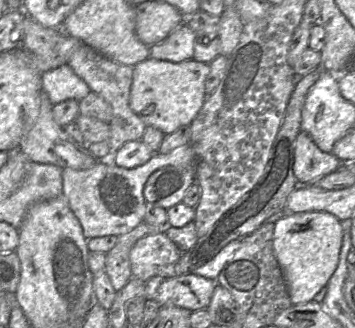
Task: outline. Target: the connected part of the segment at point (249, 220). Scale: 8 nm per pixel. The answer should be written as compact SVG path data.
M320 62L318 68L312 70L306 76L297 79L286 108L283 122L271 147L269 160L257 184L223 214L204 236L198 238L196 244L191 249L183 252L179 260L167 266L159 276L169 278L193 273L195 269L212 260L230 242L251 235L266 223L270 217L285 211L289 195L298 186L298 181L294 174L294 157L296 139L301 131L302 109L310 89L323 71Z

